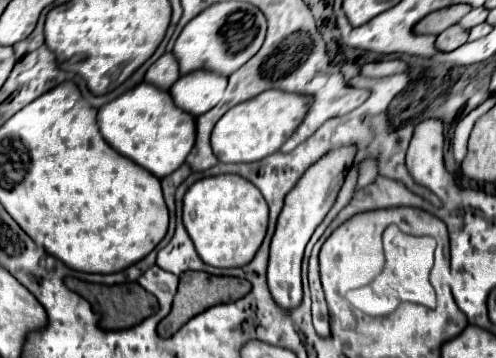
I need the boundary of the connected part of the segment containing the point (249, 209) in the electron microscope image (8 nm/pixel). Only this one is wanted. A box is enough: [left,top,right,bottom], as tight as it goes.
[184,174,268,268]

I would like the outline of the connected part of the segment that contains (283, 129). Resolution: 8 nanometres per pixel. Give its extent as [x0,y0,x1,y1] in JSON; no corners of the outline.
[210,90,312,162]

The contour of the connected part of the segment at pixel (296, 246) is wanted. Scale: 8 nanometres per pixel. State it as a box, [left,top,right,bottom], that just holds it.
[268,144,356,310]

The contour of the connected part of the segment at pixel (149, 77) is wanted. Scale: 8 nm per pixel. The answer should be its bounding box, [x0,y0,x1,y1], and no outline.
[144,52,180,90]

